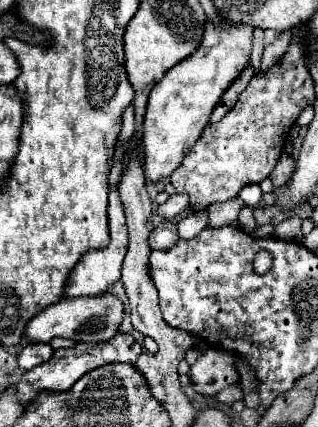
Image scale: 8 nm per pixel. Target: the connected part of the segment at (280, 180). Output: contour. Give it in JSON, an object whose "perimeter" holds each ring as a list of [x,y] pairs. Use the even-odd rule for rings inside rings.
{"perimeter":[[[283,153],[283,155],[279,157],[273,173],[271,173],[273,189],[283,189],[283,187],[287,187],[293,171],[295,171],[295,161],[293,161],[293,157],[291,157],[289,153]]]}

